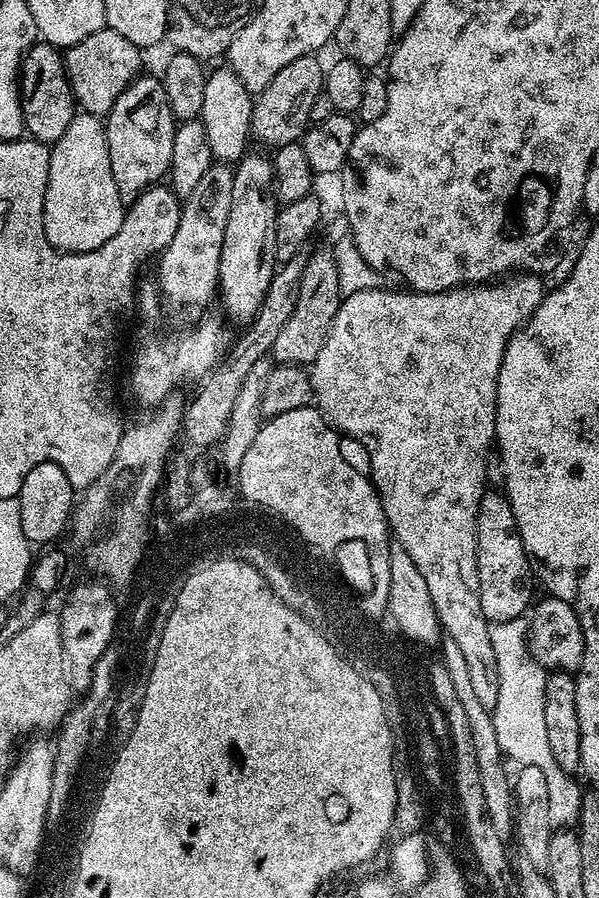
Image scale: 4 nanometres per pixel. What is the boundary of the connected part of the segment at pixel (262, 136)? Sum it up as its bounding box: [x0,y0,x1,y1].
[252,55,325,150]

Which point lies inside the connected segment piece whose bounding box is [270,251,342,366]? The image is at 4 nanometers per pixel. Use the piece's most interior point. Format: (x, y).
(299, 342)

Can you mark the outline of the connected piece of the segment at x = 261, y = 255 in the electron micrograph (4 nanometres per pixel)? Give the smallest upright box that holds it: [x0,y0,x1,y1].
[218,150,278,326]

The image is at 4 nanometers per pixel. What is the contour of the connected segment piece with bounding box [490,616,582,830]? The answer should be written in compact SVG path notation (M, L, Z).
M524 616L514 618L510 622L498 622L490 627L490 643L494 645L494 662L498 662L498 702L493 706L492 721L494 734L498 734L498 746L509 761L516 766L538 766L542 774L546 774L546 787L550 801L550 822L557 829L564 830L575 825L579 818L580 797L582 787L573 773L562 770L554 758L554 750L550 750L550 741L546 734L546 678L548 672L530 654L528 645L528 621Z

